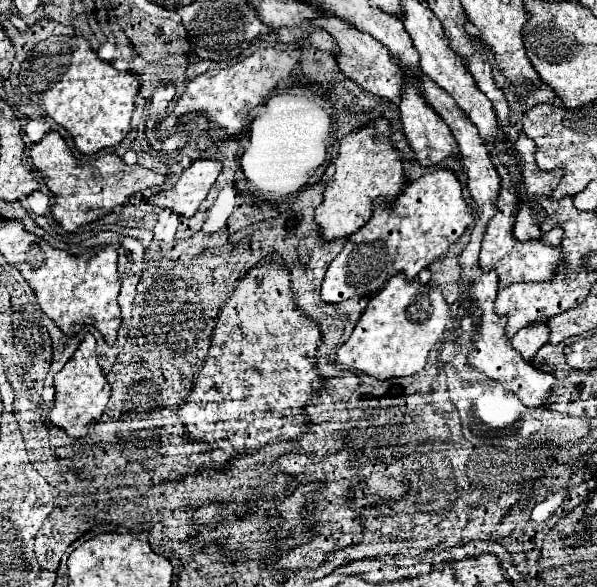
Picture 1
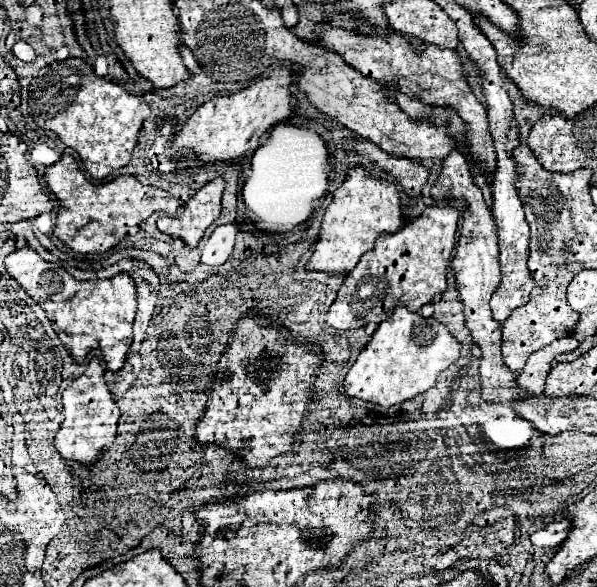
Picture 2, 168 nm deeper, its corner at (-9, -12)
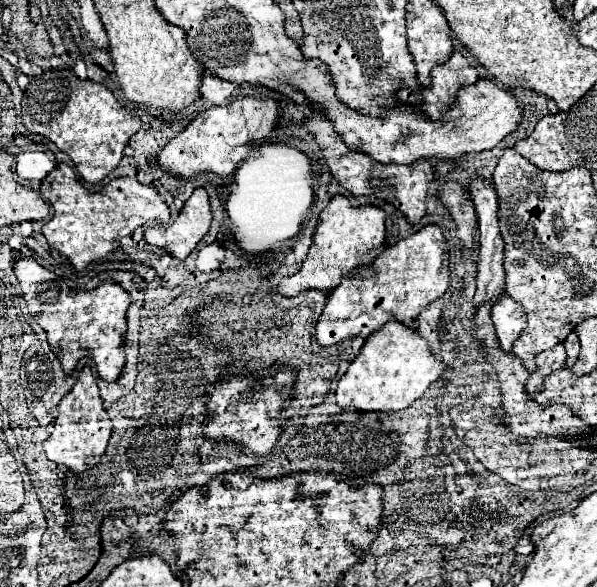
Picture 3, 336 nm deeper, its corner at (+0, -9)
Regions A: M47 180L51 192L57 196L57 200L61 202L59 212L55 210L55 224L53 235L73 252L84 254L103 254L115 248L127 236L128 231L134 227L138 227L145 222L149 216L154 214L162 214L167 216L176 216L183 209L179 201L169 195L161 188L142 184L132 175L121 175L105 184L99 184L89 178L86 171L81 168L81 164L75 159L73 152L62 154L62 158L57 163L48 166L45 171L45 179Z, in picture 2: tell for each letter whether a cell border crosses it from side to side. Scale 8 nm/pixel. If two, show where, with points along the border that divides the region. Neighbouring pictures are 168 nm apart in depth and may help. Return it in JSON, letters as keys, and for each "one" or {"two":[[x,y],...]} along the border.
{"A":"one"}

